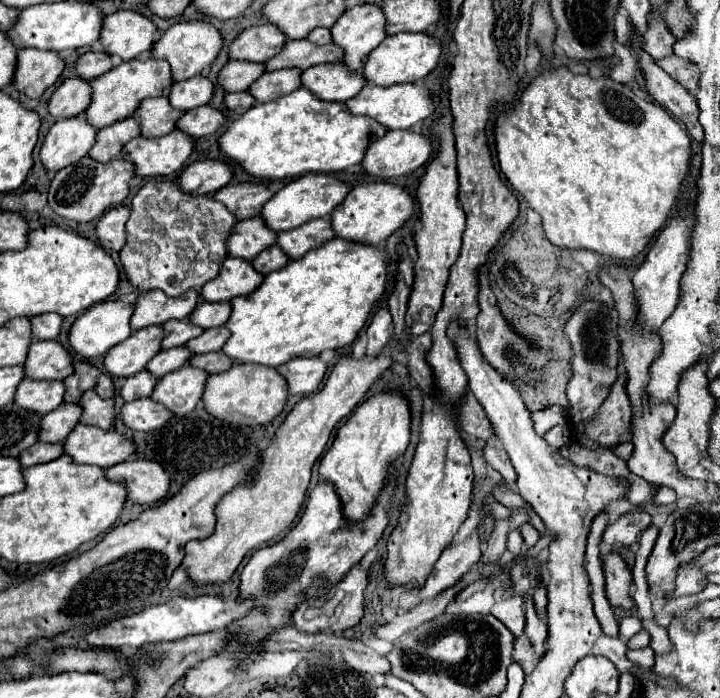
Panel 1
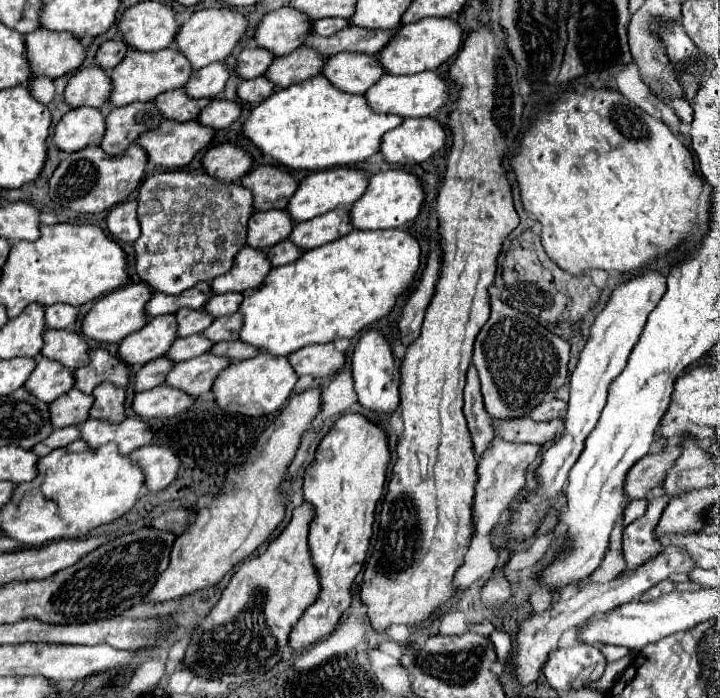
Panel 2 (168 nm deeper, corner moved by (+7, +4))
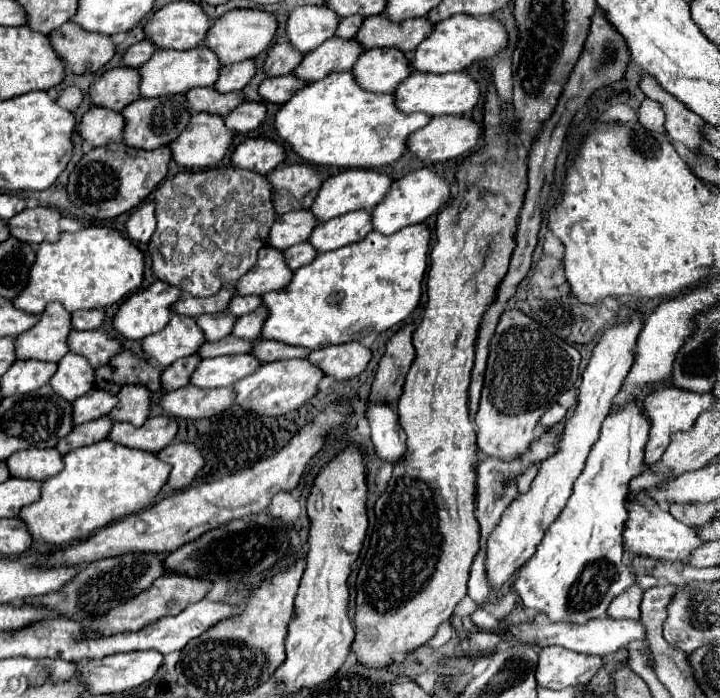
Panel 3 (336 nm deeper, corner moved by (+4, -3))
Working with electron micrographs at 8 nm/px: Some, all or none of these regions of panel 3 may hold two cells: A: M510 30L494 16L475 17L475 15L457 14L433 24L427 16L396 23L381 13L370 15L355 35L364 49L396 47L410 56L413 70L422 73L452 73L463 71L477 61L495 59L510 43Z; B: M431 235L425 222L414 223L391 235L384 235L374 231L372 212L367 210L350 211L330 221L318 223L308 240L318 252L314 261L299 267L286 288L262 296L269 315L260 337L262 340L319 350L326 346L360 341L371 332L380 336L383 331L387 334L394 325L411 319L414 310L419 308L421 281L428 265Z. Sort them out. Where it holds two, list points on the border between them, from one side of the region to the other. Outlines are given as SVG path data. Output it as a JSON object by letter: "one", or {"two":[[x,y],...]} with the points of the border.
{"A":{"two":[[434,24],[430,33],[409,55]]},"B":{"two":[[373,230],[356,242],[333,250],[318,252]]}}

